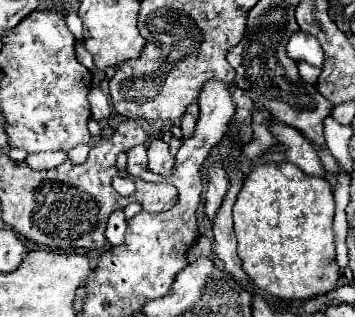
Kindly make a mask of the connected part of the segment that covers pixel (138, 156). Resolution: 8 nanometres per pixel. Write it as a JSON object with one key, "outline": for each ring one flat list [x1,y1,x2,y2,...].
{"outline":[[134,146,126,152,128,156,128,162,126,162,126,172,132,174,132,176,138,176,142,180,164,180,164,178,158,178,158,174,152,174,148,170,148,160,146,160,146,146]]}

